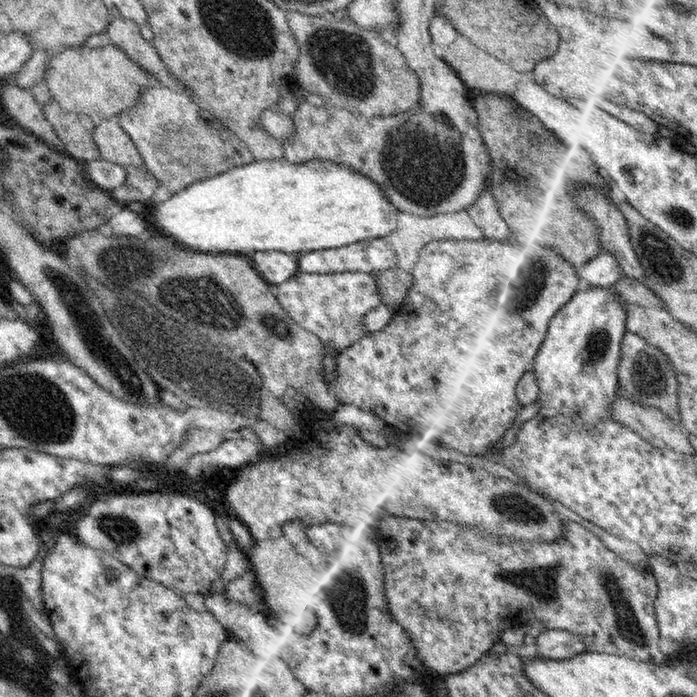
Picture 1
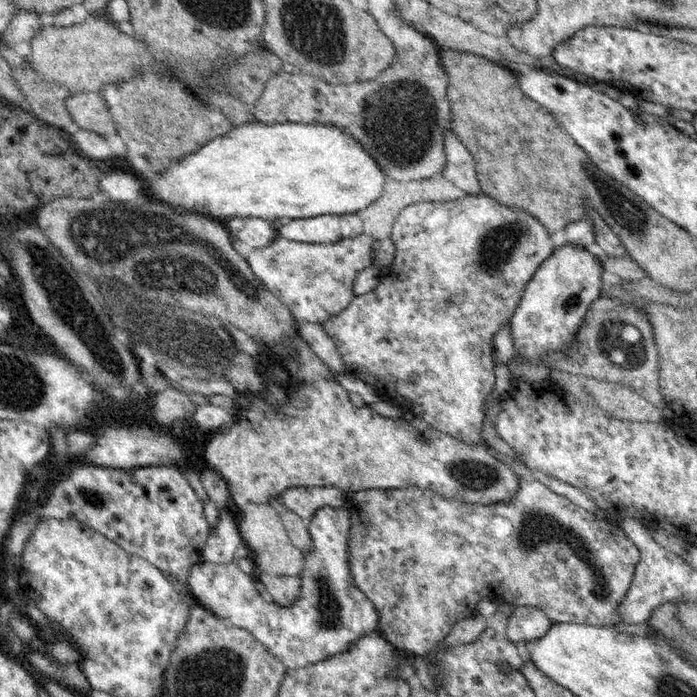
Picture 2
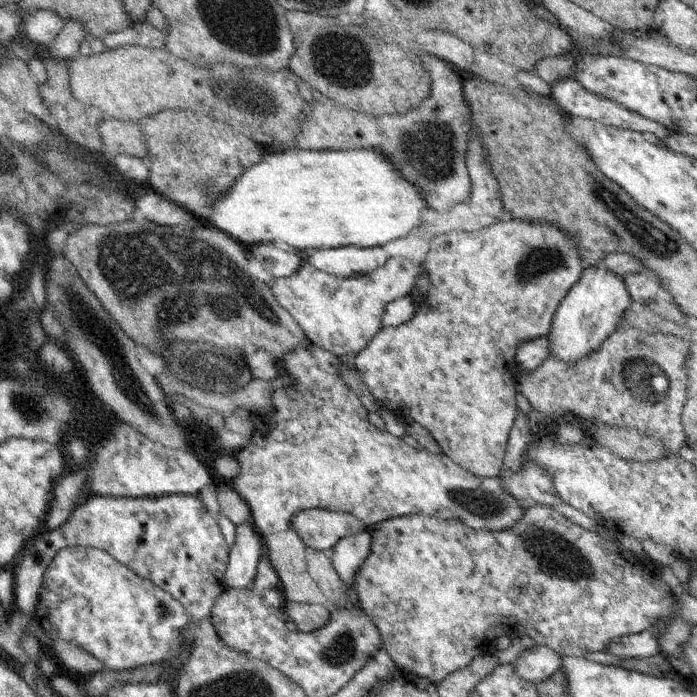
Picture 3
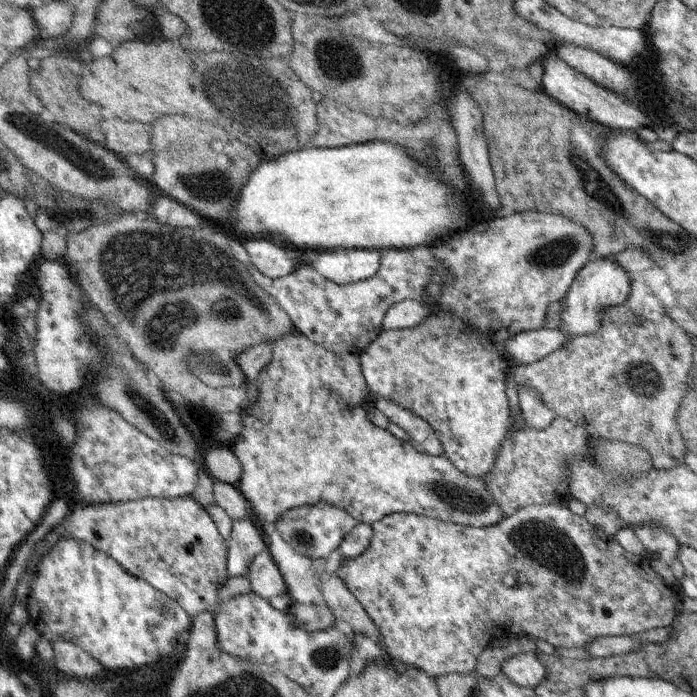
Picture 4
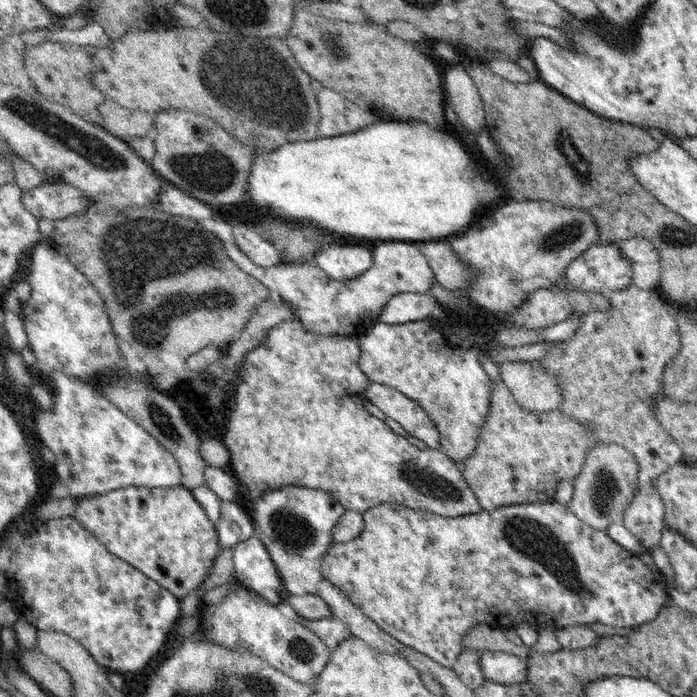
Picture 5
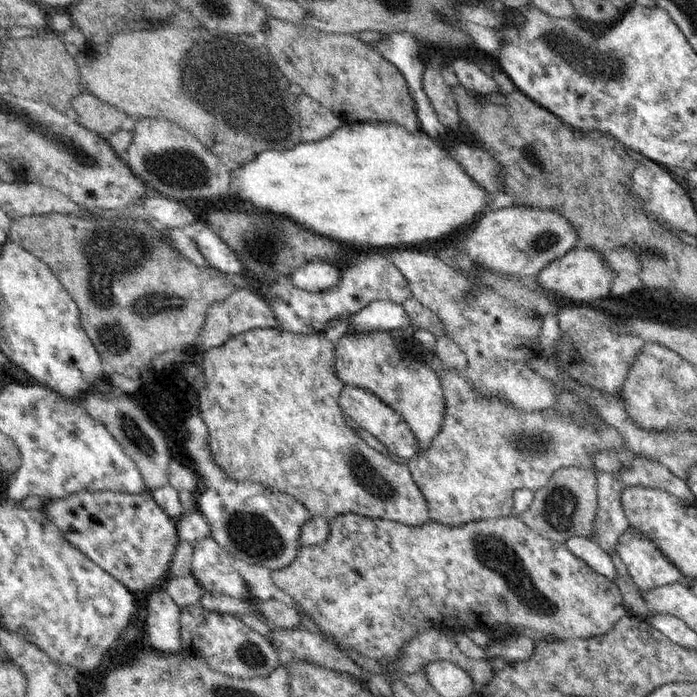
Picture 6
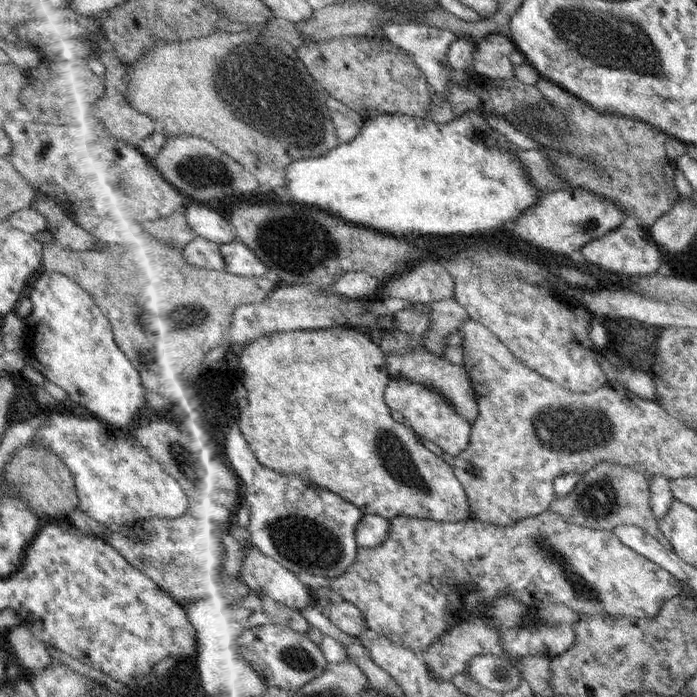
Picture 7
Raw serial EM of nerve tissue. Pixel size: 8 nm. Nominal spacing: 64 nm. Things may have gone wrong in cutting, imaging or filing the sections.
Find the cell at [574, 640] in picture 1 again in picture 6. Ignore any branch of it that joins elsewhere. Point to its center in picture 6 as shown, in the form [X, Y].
[450, 682]

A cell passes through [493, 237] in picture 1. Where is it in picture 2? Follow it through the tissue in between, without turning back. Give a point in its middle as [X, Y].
[459, 171]

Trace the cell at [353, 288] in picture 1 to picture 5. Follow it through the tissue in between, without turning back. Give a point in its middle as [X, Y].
[350, 308]

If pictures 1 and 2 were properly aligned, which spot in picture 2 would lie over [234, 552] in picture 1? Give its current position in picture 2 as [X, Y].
[216, 520]

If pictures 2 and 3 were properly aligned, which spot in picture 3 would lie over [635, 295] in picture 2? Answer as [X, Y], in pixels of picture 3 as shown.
[660, 330]

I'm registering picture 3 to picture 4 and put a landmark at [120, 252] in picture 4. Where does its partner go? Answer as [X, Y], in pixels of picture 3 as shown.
[120, 252]

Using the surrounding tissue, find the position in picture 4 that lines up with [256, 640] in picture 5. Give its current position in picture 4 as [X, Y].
[268, 652]

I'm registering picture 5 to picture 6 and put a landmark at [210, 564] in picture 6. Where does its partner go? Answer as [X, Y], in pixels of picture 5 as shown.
[250, 562]

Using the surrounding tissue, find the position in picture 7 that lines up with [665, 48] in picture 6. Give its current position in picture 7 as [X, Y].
[688, 31]

